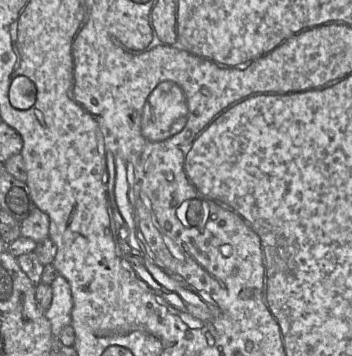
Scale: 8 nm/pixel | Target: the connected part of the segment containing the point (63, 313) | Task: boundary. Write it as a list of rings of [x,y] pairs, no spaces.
[[[58,275],[51,284],[53,297],[48,310],[44,313],[49,320],[54,338],[59,338],[62,329],[71,325],[73,299],[68,281]]]

